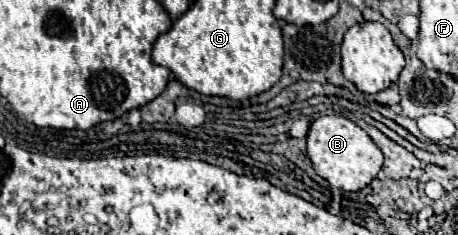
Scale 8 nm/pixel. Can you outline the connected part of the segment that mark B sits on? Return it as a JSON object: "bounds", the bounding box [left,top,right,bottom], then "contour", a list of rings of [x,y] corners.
{"bounds":[307,115,383,191],"contour":[[[343,115],[319,117],[311,123],[307,133],[307,157],[319,177],[327,179],[331,187],[345,191],[361,191],[377,177],[383,167],[383,155],[379,147],[369,139],[369,135]]]}

